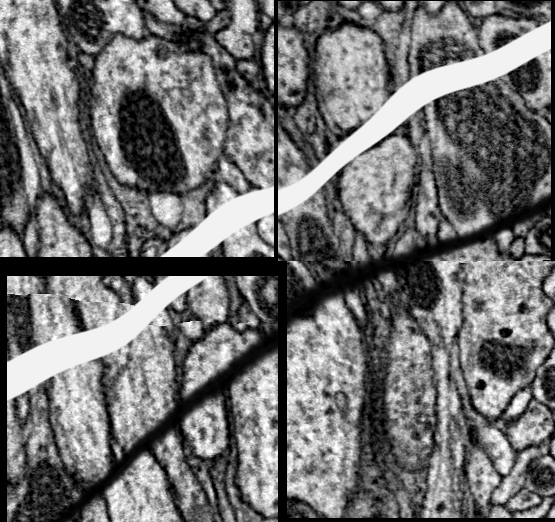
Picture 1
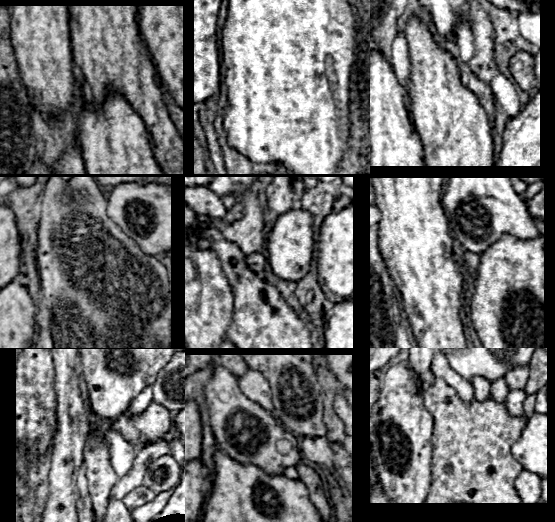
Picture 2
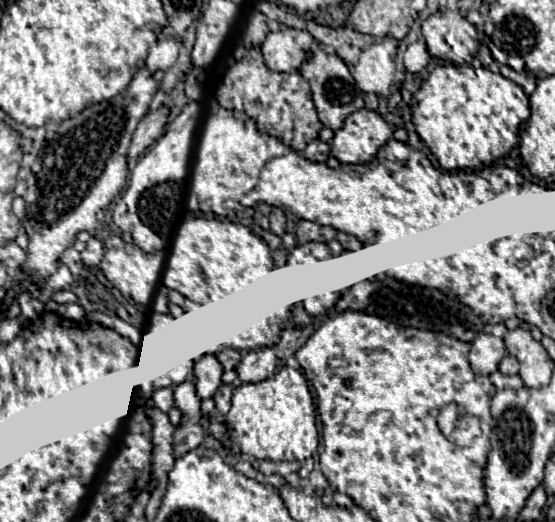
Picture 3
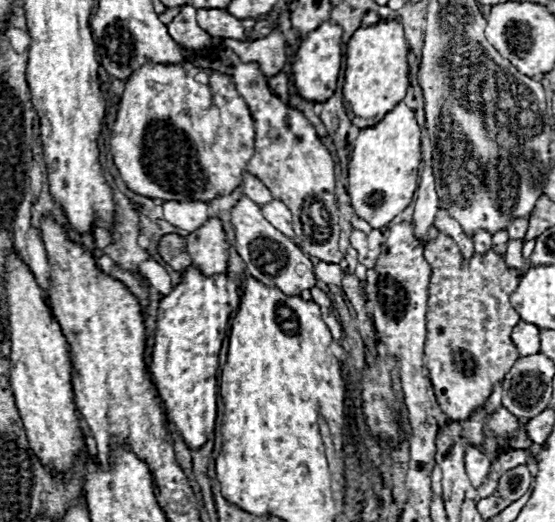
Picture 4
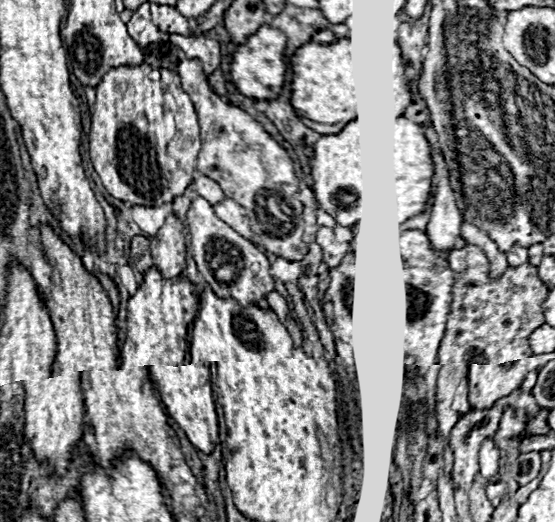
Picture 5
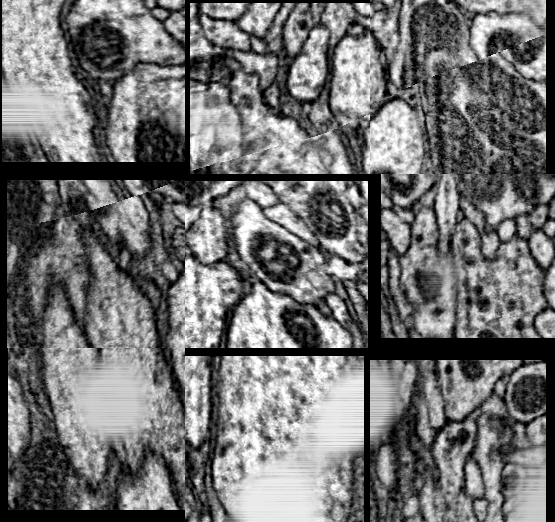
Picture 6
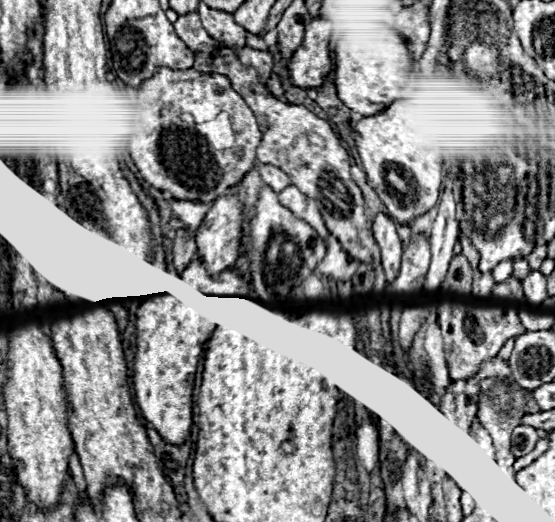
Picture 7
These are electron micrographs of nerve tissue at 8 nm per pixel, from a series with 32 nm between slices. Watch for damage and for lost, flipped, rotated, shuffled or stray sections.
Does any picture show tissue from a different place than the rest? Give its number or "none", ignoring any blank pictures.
3

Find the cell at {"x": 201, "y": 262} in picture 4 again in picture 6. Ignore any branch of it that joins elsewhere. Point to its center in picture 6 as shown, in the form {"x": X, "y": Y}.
{"x": 206, "y": 240}

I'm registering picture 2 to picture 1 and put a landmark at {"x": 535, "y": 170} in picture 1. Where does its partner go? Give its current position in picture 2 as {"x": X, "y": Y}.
{"x": 151, "y": 315}

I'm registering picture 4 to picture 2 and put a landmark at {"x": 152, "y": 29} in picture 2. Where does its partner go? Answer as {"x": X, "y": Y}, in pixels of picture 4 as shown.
{"x": 162, "y": 367}

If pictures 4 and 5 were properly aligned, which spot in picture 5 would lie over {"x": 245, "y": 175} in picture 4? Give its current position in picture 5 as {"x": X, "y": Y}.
{"x": 195, "y": 170}

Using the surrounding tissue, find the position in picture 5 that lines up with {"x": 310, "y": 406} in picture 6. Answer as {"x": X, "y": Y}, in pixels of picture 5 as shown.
{"x": 296, "y": 401}

